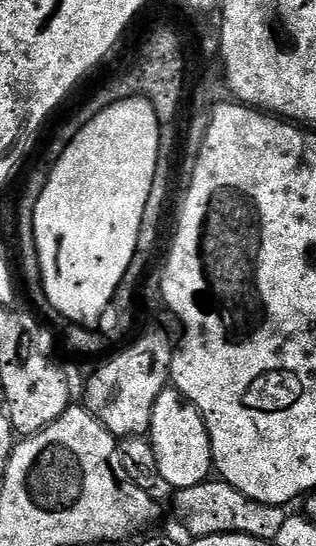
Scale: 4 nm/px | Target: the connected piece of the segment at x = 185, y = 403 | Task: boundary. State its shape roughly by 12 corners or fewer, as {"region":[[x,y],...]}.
{"region":[[179,390],[152,408],[148,441],[171,491],[211,477],[206,422]]}

